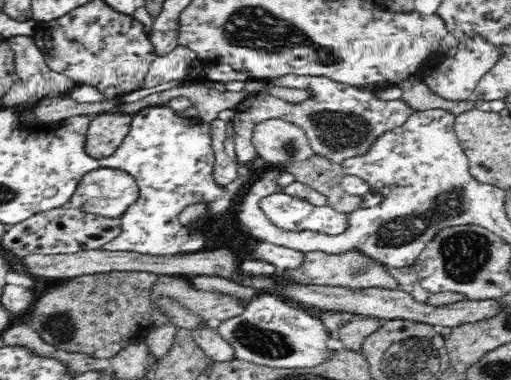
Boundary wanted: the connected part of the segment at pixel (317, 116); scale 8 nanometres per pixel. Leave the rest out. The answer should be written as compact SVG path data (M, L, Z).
M286 74L266 80L270 85L278 85L278 87L307 89L310 91L310 98L294 104L270 94L257 92L250 94L233 107L236 113L231 121L235 131L235 165L240 178L247 179L250 175L254 175L257 165L261 164L250 139L252 139L252 131L262 121L282 119L302 128L314 154L341 164L348 157L364 155L372 147L376 137L380 137L386 131L400 128L415 113L413 107L410 107L402 98L384 101L374 92L360 90L358 86L338 83L324 76Z

